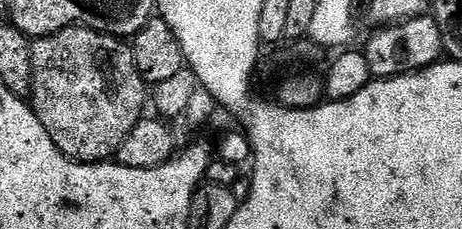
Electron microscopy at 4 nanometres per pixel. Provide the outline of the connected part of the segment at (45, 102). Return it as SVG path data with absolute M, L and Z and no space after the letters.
M66 26L55 34L33 39L30 51L32 52L32 88L29 97L32 99L35 116L40 120L40 124L44 124L56 148L60 148L60 152L64 152L66 157L71 158L73 162L105 162L113 159L118 153L120 144L128 140L128 132L132 132L132 128L136 128L136 124L142 121L144 117L142 109L145 106L147 109L148 106L148 83L142 79L136 68L133 49L123 39L114 38L110 34L102 34L99 30L89 30L86 26Z

